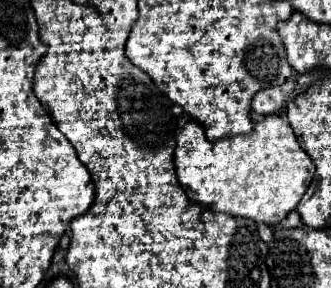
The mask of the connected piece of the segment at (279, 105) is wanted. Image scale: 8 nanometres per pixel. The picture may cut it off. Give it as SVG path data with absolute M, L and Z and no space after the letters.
M272 87L272 89L262 89L254 95L252 99L252 111L260 113L260 115L268 115L268 113L280 113L286 105L286 95L282 93L280 87Z

